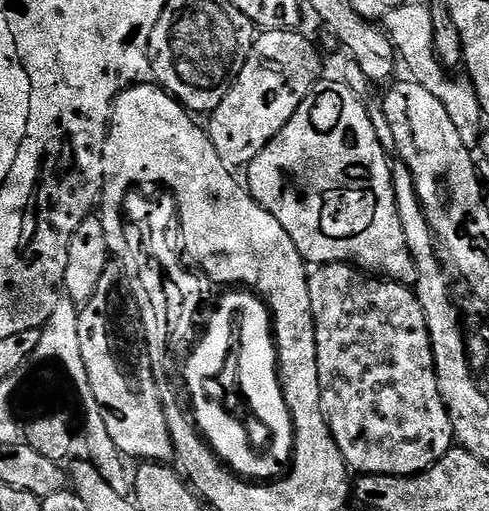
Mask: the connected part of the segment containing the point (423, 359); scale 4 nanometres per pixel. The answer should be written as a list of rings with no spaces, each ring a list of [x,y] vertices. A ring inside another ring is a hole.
[[[324,263],[307,276],[317,337],[321,409],[348,468],[359,475],[422,475],[452,451],[450,415],[438,391],[425,313],[410,286],[368,277],[350,263]]]

